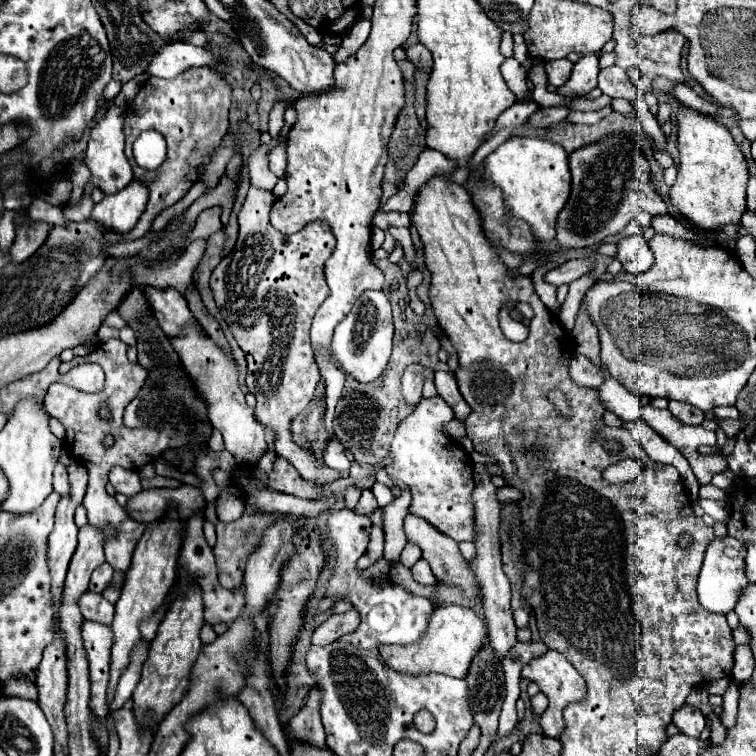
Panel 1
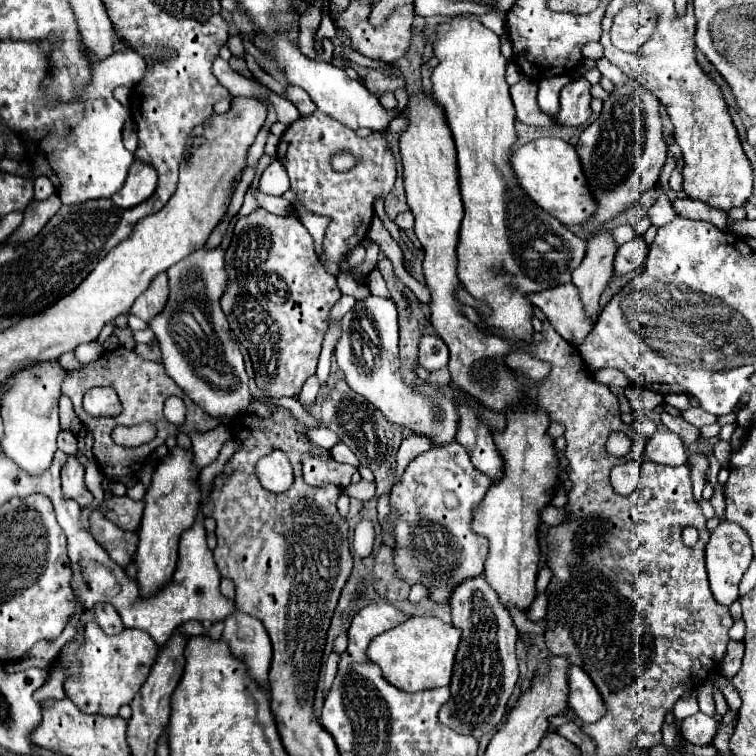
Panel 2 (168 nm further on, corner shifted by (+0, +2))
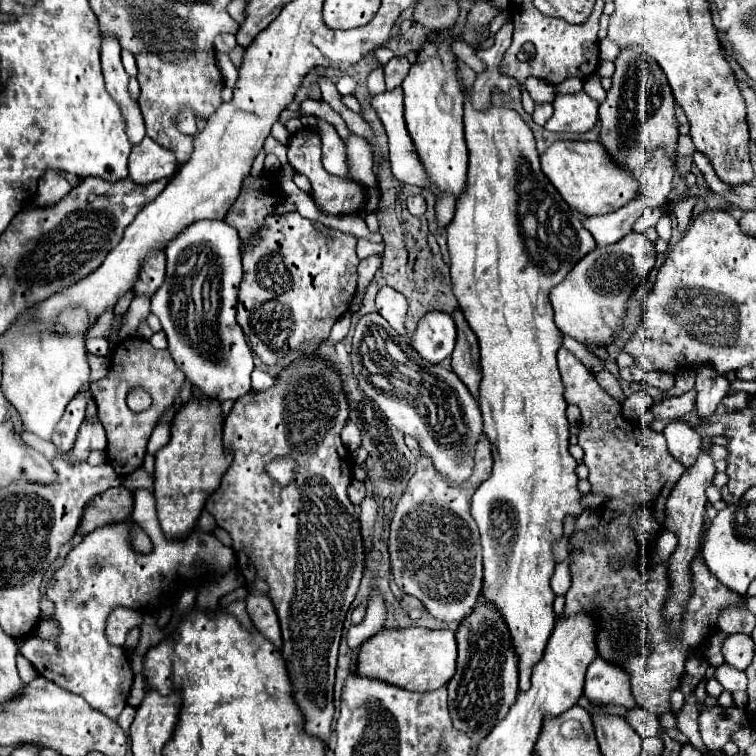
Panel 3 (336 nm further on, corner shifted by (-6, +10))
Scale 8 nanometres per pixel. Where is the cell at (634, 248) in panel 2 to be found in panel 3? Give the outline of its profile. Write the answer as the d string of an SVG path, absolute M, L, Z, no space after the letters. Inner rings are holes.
M631 232L615 246L595 248L573 266L561 284L551 290L551 306L555 310L557 328L583 344L609 344L623 320L627 298L645 282L645 276L655 264L655 256L653 242L639 232Z

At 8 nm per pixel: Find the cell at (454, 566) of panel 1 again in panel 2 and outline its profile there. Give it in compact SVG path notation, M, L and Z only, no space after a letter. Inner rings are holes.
M483 576L471 578L453 590L451 614L453 626L461 630L461 642L449 684L451 698L441 706L439 720L457 734L469 734L479 740L483 734L501 724L509 696L519 678L515 656L519 630Z

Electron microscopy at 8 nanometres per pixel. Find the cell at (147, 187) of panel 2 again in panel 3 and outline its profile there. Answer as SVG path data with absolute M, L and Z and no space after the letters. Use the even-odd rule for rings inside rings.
M143 138L133 146L129 156L129 180L135 184L151 184L175 172L175 156L171 150L159 146L151 138Z

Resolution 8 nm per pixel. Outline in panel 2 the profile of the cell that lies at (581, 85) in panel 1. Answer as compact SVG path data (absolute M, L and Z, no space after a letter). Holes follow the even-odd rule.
M577 78L567 88L561 90L559 112L555 114L555 122L559 126L581 126L589 120L591 116L589 88L591 84L585 78Z

